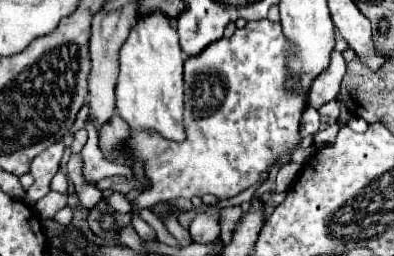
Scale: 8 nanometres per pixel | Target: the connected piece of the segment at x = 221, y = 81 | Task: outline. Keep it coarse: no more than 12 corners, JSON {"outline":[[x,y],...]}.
{"outline":[[248,22],[184,64],[186,140],[132,132],[138,210],[258,184],[300,144],[292,44]]}

